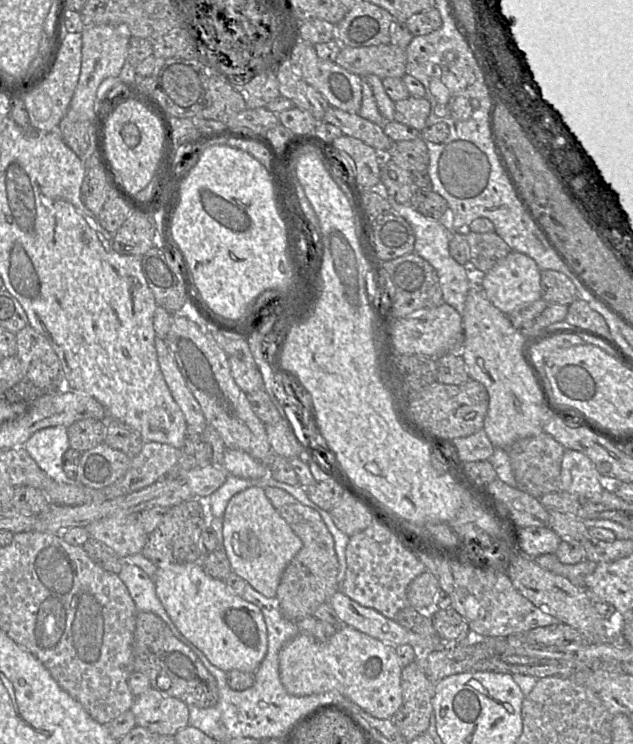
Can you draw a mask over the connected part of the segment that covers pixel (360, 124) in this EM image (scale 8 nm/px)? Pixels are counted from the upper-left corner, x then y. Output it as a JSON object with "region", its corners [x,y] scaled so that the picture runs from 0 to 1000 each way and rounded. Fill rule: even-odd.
{"region":[[[520,142],[509,163],[529,168],[543,181],[573,190],[600,207],[610,207],[621,192],[607,179],[605,172],[570,157],[566,152],[553,152]]]}

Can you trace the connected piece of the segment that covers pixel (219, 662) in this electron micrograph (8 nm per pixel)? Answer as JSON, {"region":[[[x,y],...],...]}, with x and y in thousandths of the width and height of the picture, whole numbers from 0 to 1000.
{"region":[[[272,757],[248,761],[246,798],[283,849],[310,868],[330,890],[354,903],[379,901],[403,905],[422,876],[420,839],[411,819],[367,796],[355,780],[329,773],[314,757]]]}

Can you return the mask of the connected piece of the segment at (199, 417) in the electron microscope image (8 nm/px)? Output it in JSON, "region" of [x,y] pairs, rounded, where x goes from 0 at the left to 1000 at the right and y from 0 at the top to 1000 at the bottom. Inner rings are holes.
{"region":[[[246,452],[245,468],[258,507],[273,536],[288,551],[299,575],[303,578],[322,579],[327,573],[327,566],[318,546],[297,522],[281,489],[261,457]]]}

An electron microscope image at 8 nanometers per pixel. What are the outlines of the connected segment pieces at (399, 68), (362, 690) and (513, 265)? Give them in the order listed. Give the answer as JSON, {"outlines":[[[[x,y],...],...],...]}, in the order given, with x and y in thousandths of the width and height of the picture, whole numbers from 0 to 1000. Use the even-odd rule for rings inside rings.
{"outlines":[[[[615,59],[578,63],[540,63],[529,85],[570,103],[594,101],[602,106],[621,103],[635,106],[641,101],[640,66]]],[[[539,840],[515,863],[472,852],[441,876],[442,915],[461,935],[539,934],[596,966],[618,966],[635,945],[635,895],[626,870]]],[[[806,337],[768,368],[749,371],[773,405],[796,422],[826,415],[855,402],[855,363],[839,345],[823,339]]]]}

